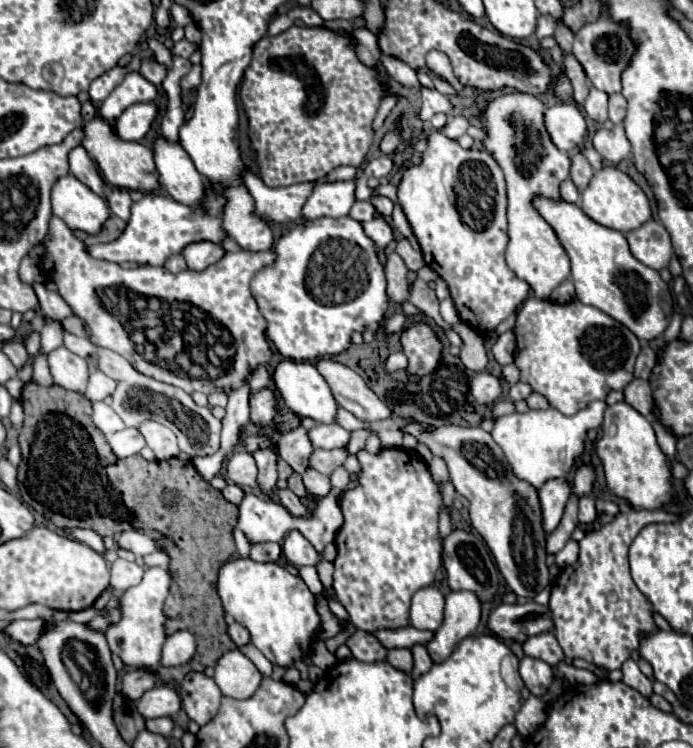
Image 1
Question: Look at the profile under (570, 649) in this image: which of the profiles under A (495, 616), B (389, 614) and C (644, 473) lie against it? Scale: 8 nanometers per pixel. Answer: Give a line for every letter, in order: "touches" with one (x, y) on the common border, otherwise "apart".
A: touches (551, 617)
B: apart
C: touches (645, 508)

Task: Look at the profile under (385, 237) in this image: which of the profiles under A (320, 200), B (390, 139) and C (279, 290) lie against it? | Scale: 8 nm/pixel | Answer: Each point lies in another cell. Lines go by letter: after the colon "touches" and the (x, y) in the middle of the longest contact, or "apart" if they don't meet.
A: apart
B: apart
C: touches (368, 236)

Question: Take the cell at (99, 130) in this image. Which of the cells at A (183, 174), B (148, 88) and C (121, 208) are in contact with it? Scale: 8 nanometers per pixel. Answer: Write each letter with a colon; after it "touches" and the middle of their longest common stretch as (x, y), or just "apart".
A: touches (155, 167)
B: touches (105, 119)
C: touches (119, 187)

